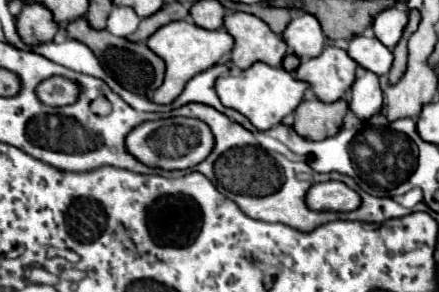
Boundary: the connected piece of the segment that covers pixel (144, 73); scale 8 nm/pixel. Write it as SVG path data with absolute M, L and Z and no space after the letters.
M79 17L75 21L71 21L67 25L67 33L71 39L77 39L81 43L85 43L93 53L95 57L99 59L99 63L103 65L103 69L119 83L123 85L125 89L129 91L135 91L135 93L141 93L141 95L147 95L149 99L153 97L155 89L163 83L163 75L165 75L165 63L163 59L153 53L145 43L133 43L125 37L115 37L111 35L107 29L93 29L89 25L89 21L85 17Z

